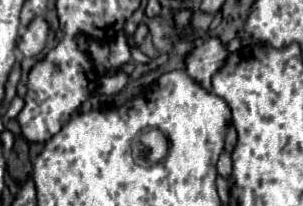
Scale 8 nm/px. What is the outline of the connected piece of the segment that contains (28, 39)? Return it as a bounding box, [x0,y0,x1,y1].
[17,17,49,57]

